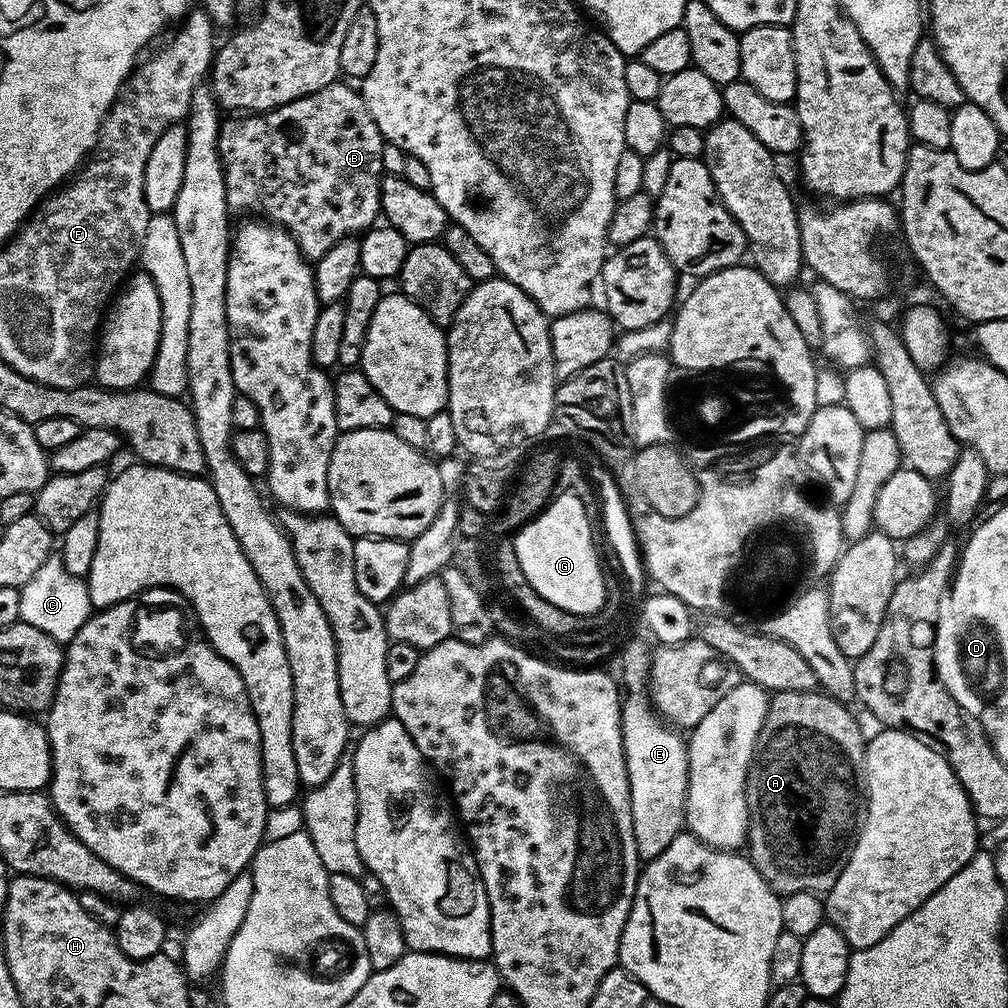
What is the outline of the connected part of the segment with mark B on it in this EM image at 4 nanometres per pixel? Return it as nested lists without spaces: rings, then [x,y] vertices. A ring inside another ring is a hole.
[[[337,82],[335,84],[331,84],[330,86],[326,86],[322,90],[318,90],[314,94],[298,98],[294,102],[286,102],[282,106],[278,106],[277,108],[271,108],[269,112],[257,112],[255,114],[248,114],[240,119],[228,118],[225,119],[220,125],[220,141],[218,141],[218,143],[216,144],[216,148],[220,151],[220,164],[224,167],[224,185],[226,186],[226,198],[228,199],[229,209],[231,209],[233,213],[248,212],[244,214],[251,214],[253,217],[263,218],[273,224],[280,225],[281,228],[286,229],[286,231],[288,231],[288,233],[290,233],[292,237],[296,239],[296,244],[298,245],[298,247],[300,247],[300,253],[302,253],[302,255],[304,255],[304,259],[309,262],[315,262],[317,260],[320,260],[326,254],[326,250],[330,250],[330,246],[334,246],[335,244],[337,244],[337,242],[339,242],[339,240],[347,240],[349,238],[355,237],[357,234],[363,233],[365,230],[373,227],[373,225],[377,223],[378,217],[381,215],[380,182],[382,177],[385,175],[384,167],[382,166],[382,150],[384,149],[386,141],[384,135],[378,130],[378,126],[374,122],[374,118],[372,117],[372,115],[370,114],[370,110],[366,106],[363,95],[361,95],[361,93],[357,91],[357,89],[355,92],[355,90],[351,88],[351,86],[353,87],[351,83],[348,84],[343,84],[343,82]]]

